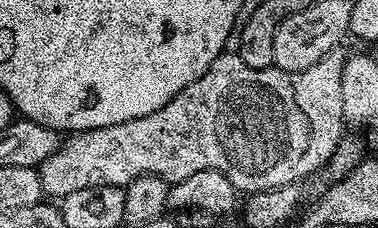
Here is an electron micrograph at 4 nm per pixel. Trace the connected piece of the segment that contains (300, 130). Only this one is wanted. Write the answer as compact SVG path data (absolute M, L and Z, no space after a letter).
M338 49L327 53L306 71L284 71L274 66L251 69L237 54L222 53L203 77L171 97L163 109L119 125L70 134L59 150L41 163L42 192L46 196L64 197L88 187L124 189L140 175L157 175L172 185L191 177L191 173L204 171L223 173L241 193L301 183L312 171L332 160L342 146L341 134L347 131L343 117L343 69L347 55L343 52Z

